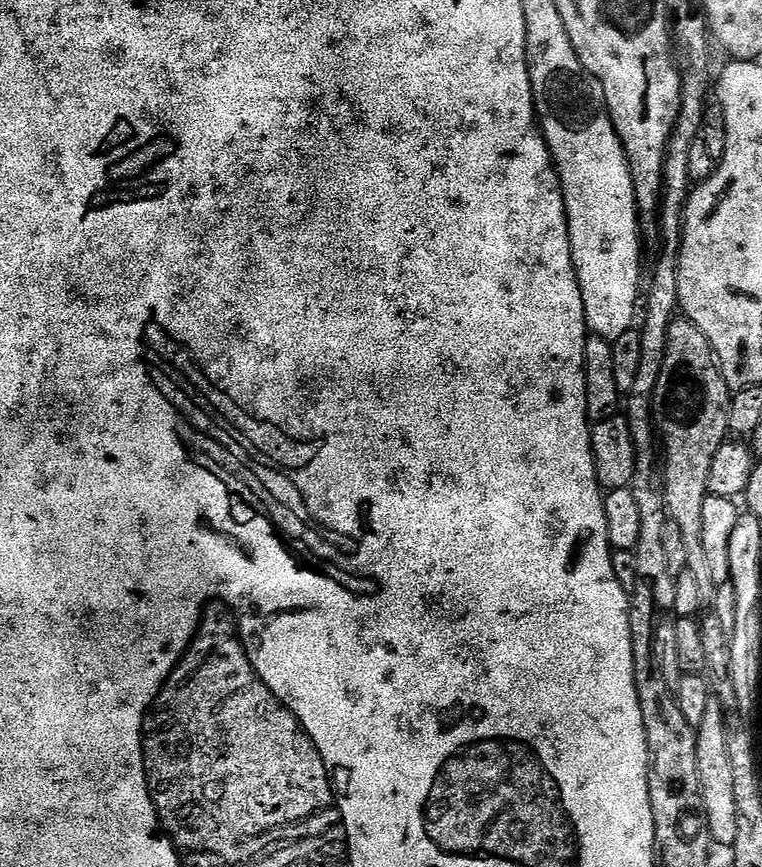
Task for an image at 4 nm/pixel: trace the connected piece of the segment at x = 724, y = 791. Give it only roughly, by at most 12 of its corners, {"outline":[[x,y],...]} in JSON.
{"outline":[[712,698],[696,729],[708,835],[738,834],[725,709]]}

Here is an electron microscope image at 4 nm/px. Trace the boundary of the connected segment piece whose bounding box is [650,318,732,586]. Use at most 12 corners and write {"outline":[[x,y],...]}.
{"outline":[[687,318],[651,396],[666,516],[711,585],[702,502],[732,392]]}

